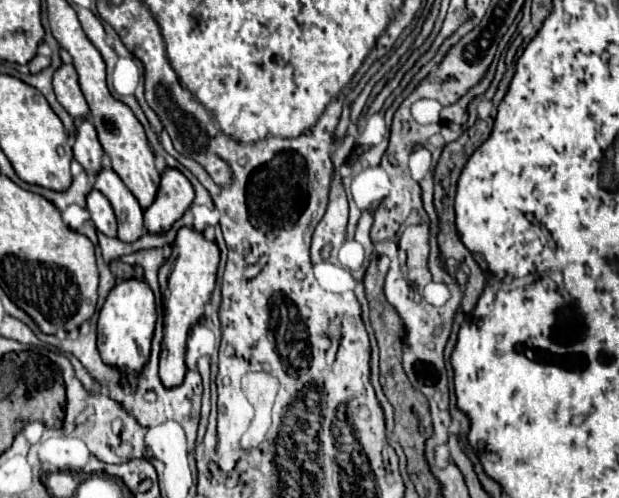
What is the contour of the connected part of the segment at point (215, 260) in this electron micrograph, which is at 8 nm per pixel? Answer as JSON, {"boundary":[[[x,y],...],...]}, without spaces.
{"boundary":[[[183,226],[179,228],[175,242],[171,244],[171,256],[159,268],[159,282],[161,288],[167,288],[167,302],[165,306],[165,320],[163,320],[163,344],[159,356],[159,376],[163,378],[165,386],[175,386],[175,382],[183,382],[187,372],[185,368],[185,342],[189,328],[203,316],[203,306],[211,298],[215,276],[219,266],[219,248],[215,242],[207,240],[203,232]]]}

